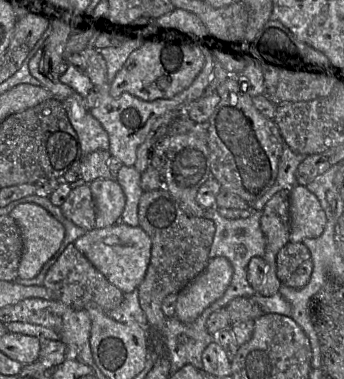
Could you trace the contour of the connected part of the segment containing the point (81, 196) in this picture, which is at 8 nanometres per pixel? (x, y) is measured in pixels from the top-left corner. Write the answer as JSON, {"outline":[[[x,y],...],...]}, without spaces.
{"outline":[[[89,184],[72,189],[60,208],[65,218],[76,226],[85,231],[95,228],[95,205]]]}

